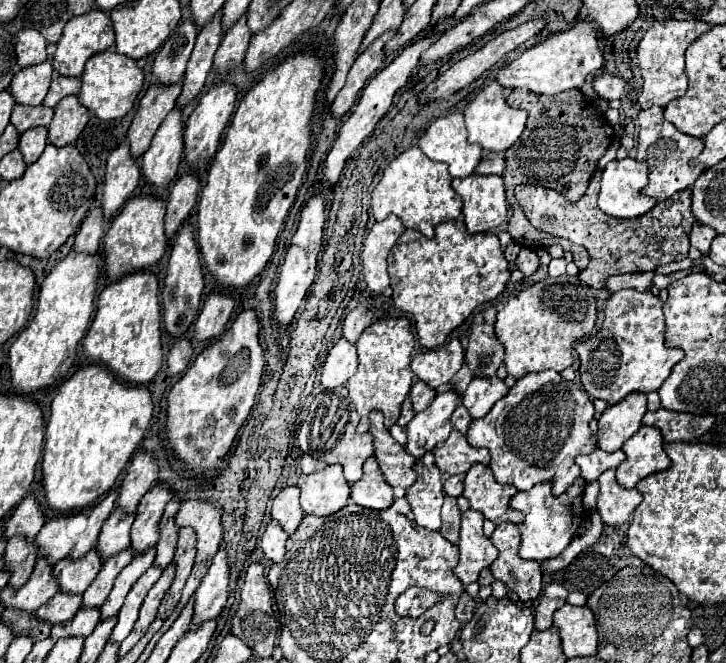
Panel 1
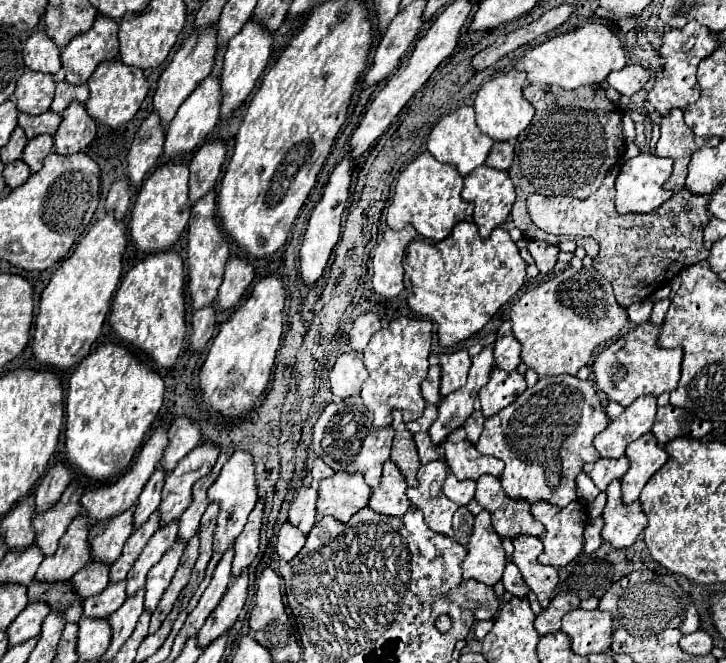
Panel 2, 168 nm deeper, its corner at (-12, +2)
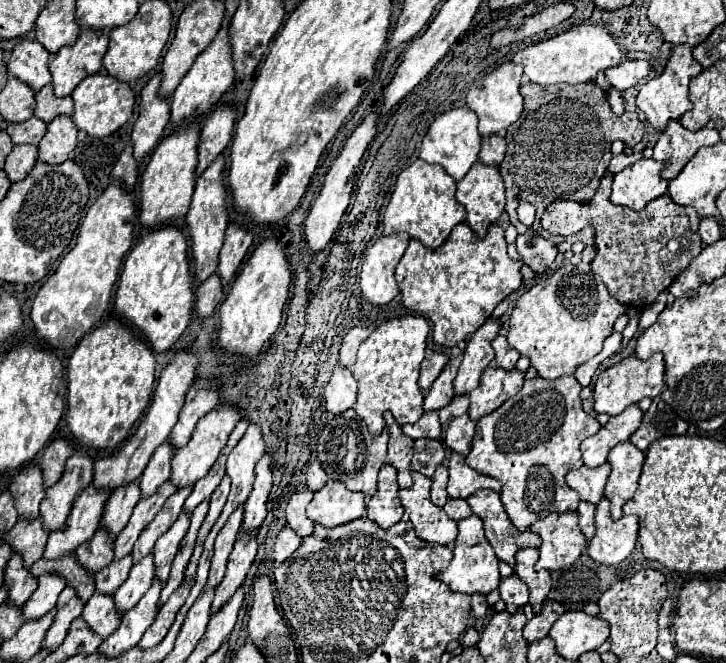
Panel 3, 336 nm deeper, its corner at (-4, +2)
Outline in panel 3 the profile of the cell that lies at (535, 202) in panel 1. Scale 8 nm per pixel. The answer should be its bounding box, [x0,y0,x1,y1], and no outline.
[540,172,702,308]

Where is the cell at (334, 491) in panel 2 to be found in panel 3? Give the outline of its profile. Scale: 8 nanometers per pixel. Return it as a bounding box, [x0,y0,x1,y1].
[306,480,366,528]

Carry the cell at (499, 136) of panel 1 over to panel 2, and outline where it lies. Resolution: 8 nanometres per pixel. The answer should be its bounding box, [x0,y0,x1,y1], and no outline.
[474,70,534,142]

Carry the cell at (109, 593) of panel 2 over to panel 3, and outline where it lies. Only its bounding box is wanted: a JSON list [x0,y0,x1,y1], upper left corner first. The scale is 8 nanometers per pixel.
[94,556,132,596]

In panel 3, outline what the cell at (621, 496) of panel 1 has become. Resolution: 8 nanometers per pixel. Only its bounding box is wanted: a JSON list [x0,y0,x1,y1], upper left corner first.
[588,498,638,566]

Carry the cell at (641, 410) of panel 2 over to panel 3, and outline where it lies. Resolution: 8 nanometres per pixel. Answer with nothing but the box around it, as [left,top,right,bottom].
[580,404,644,468]

